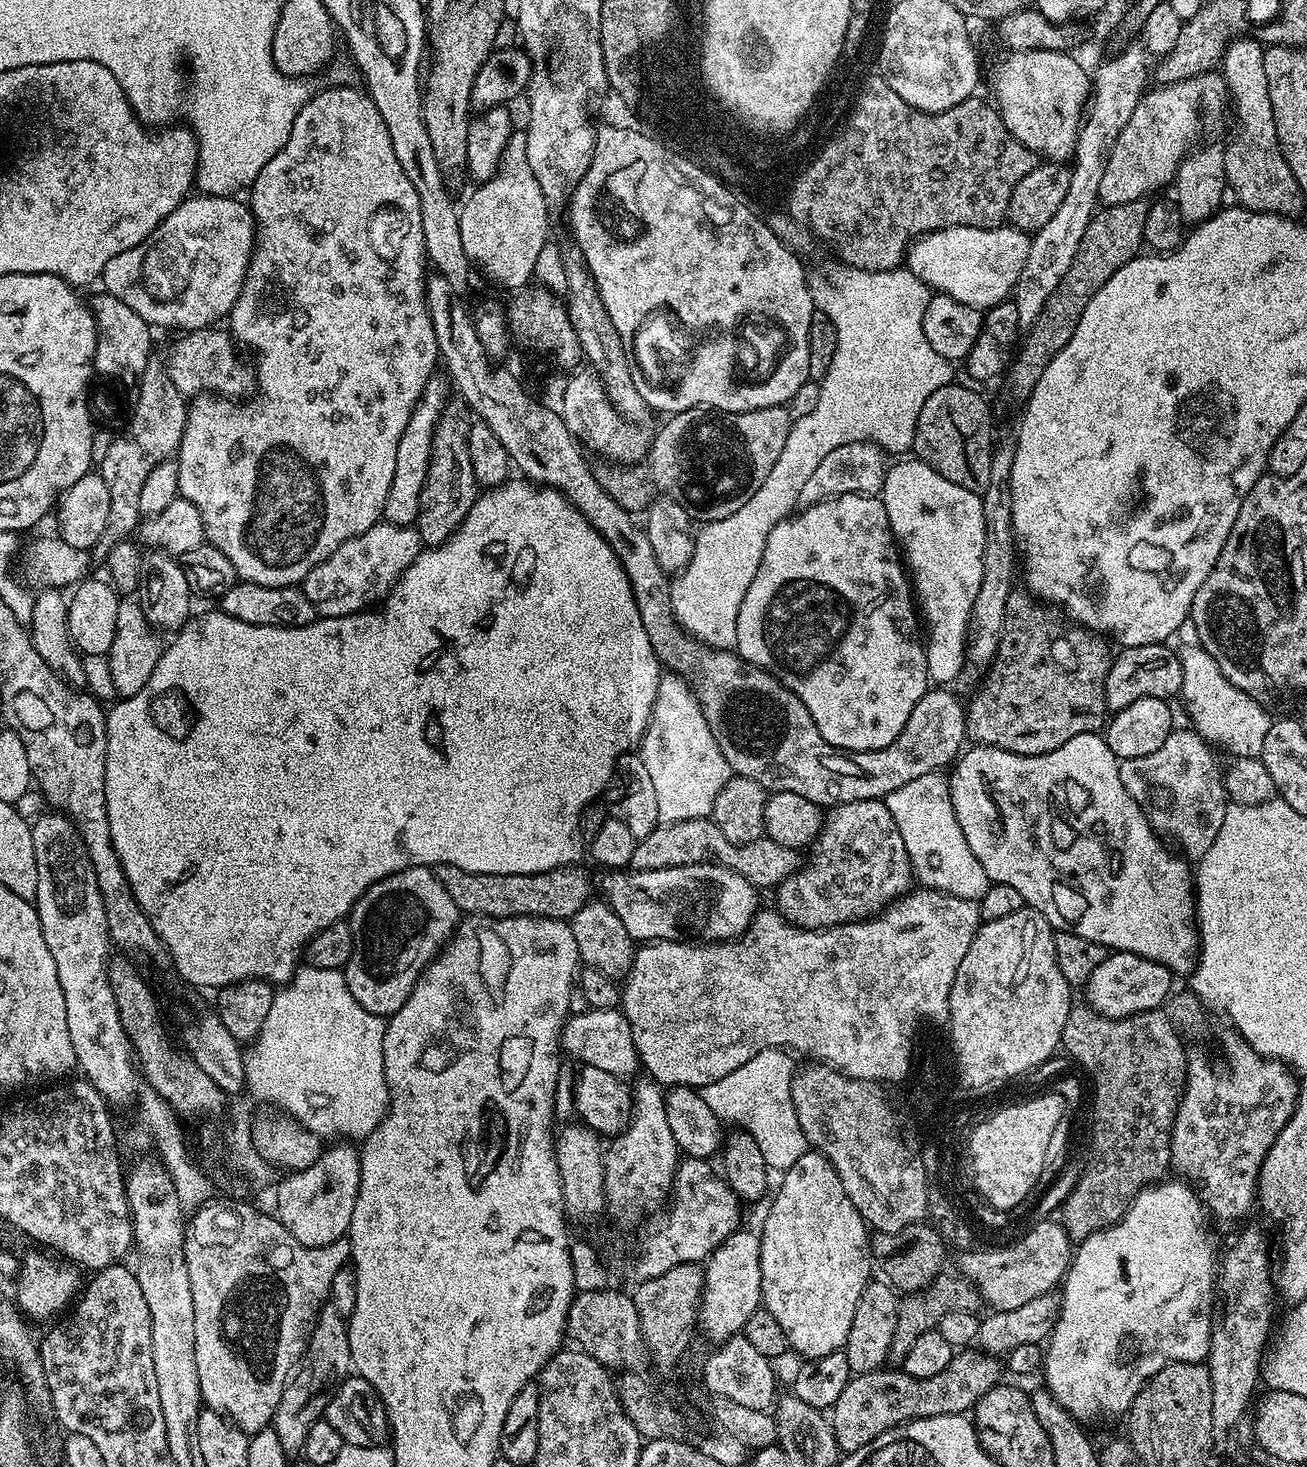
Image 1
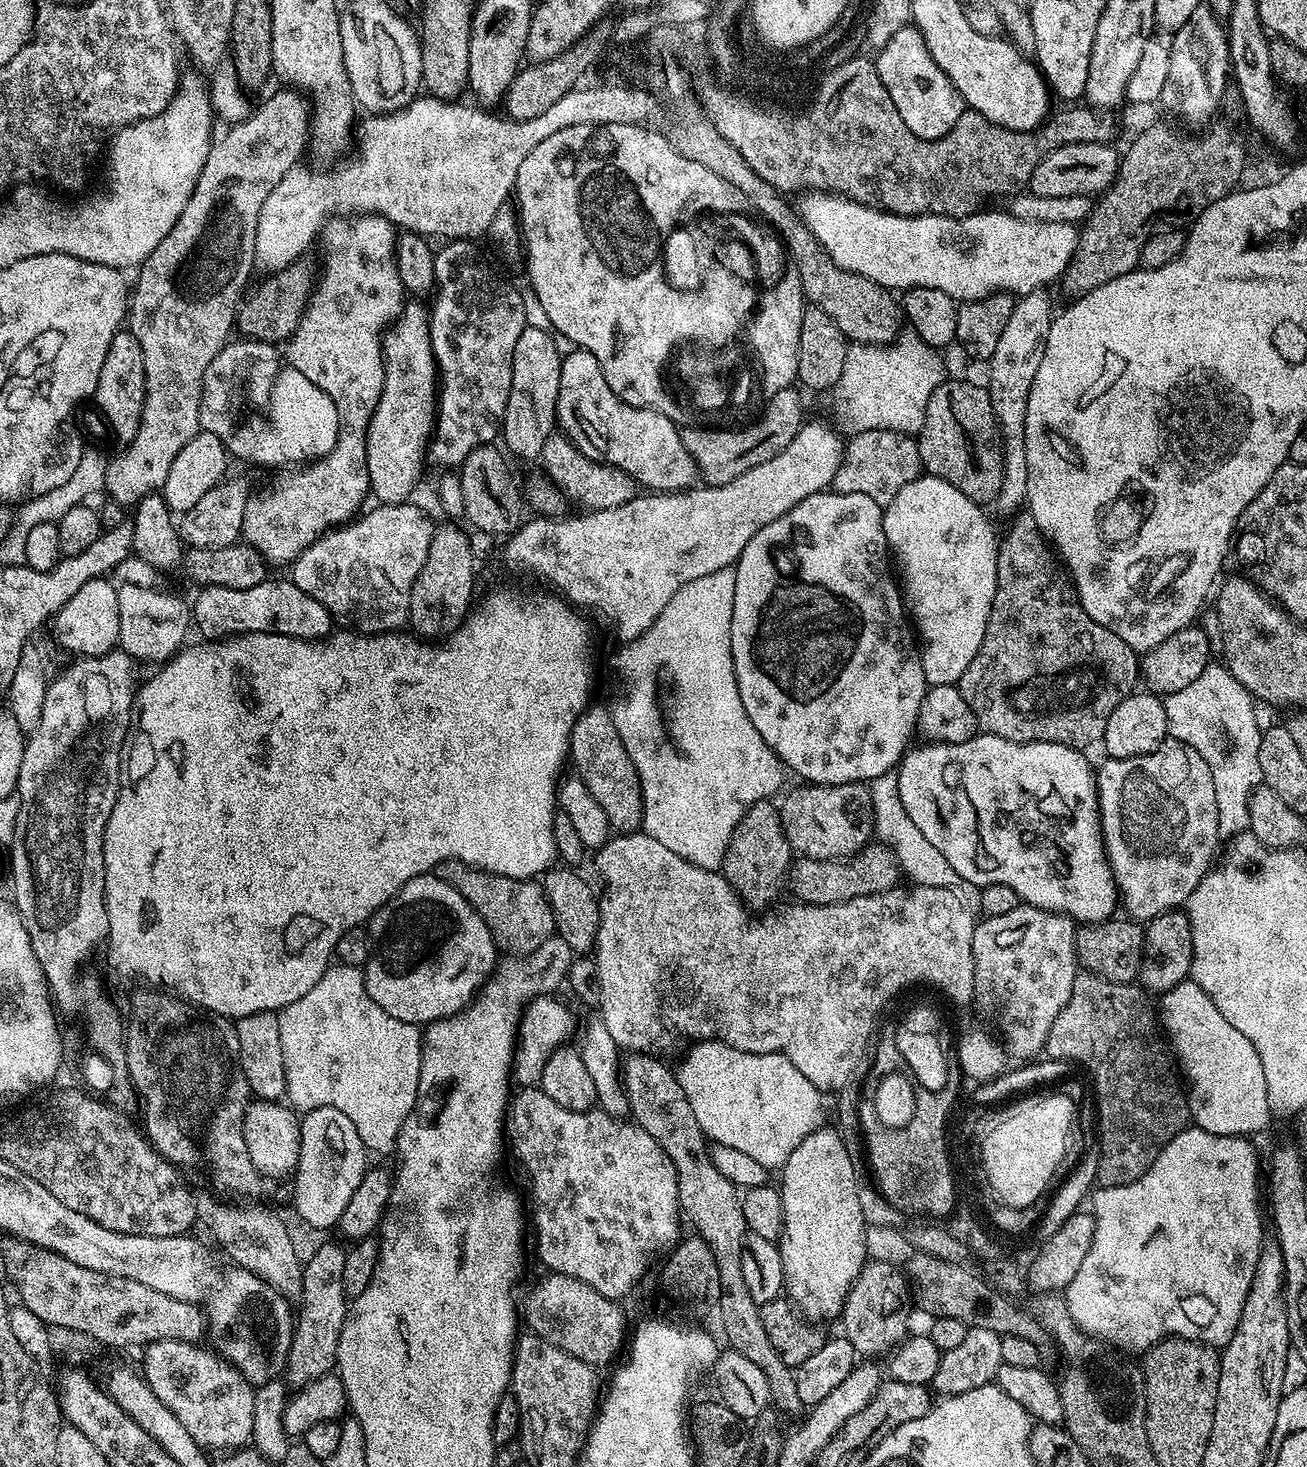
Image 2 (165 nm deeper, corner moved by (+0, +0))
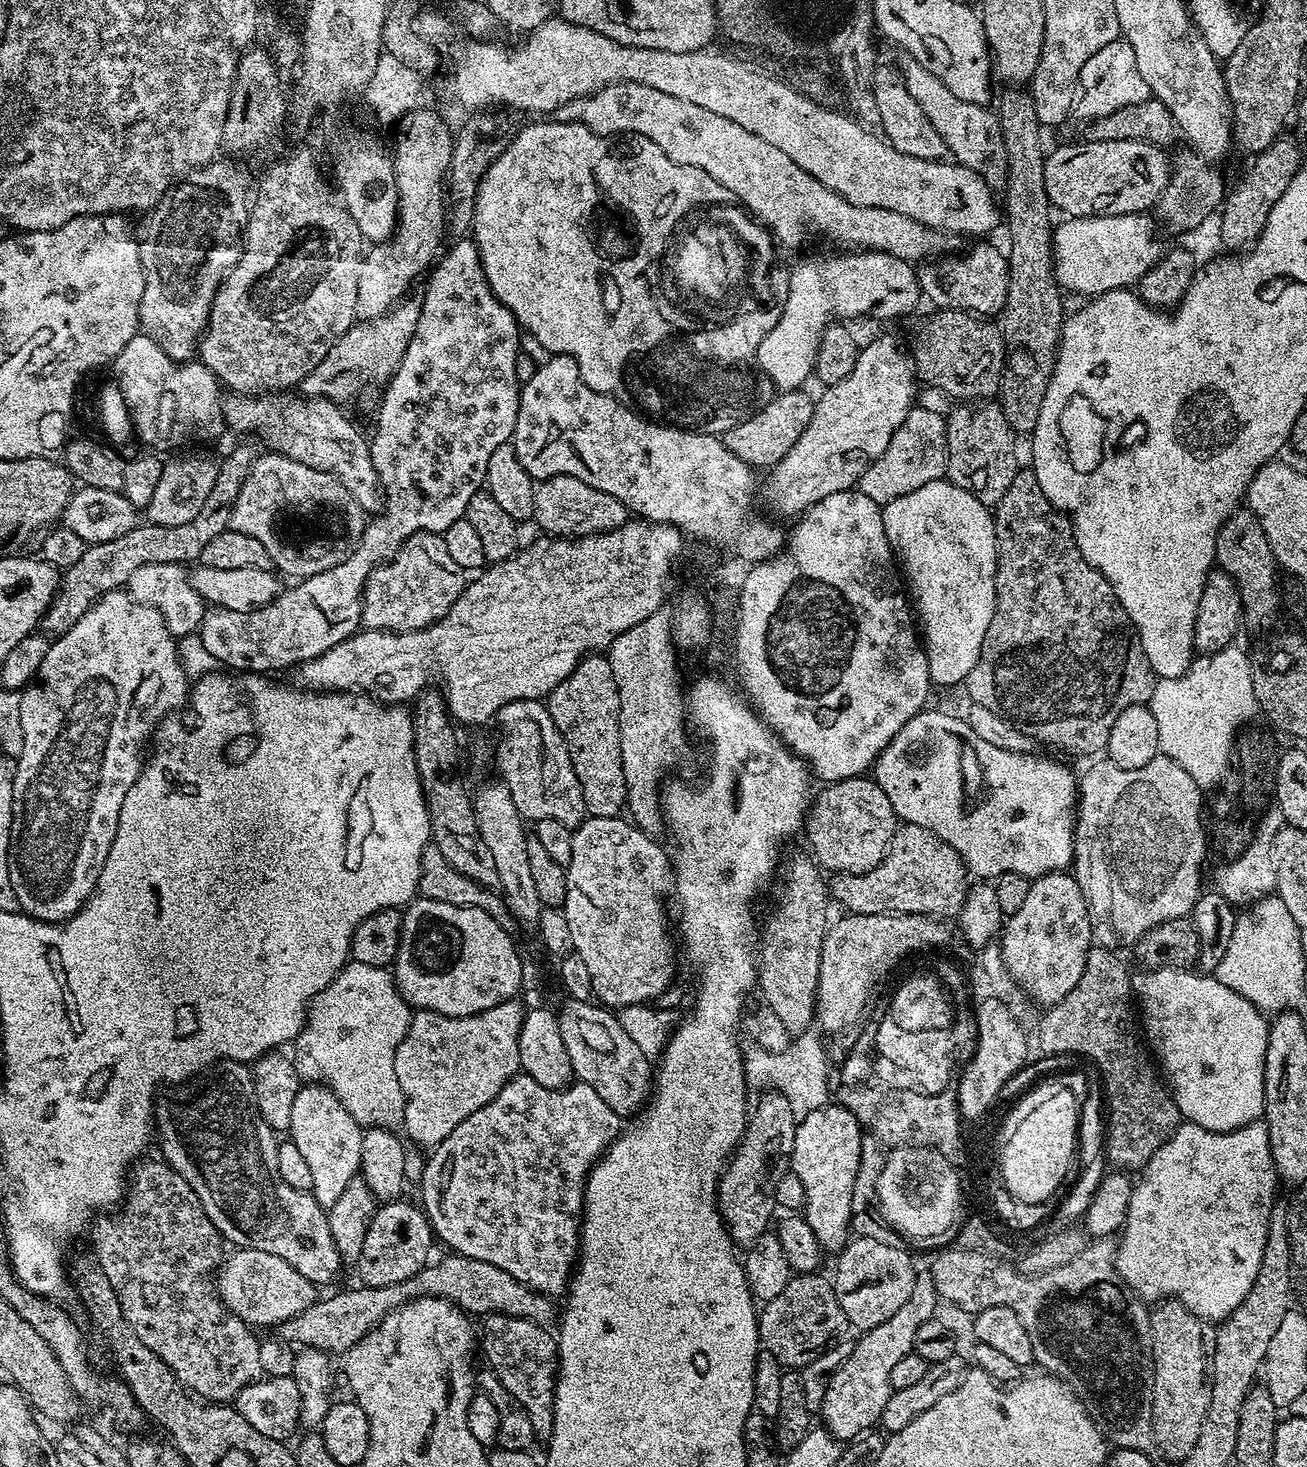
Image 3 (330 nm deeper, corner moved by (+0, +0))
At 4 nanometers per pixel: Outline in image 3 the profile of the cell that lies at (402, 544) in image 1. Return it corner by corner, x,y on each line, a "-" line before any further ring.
434,532
414,534
392,555
391,560
379,564
369,574
364,587
364,598
360,602
361,625
374,632
413,632
419,628
427,628
435,620
441,620
450,606
454,606
465,583
466,572
450,558
443,535

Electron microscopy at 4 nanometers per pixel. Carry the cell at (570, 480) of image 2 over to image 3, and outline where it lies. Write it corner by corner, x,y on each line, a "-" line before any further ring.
552,476
549,480
539,481
535,485
533,514
531,519
541,528
541,533
552,538
575,538
593,536
599,532
609,532
628,523
630,513
618,498
586,486
578,478

